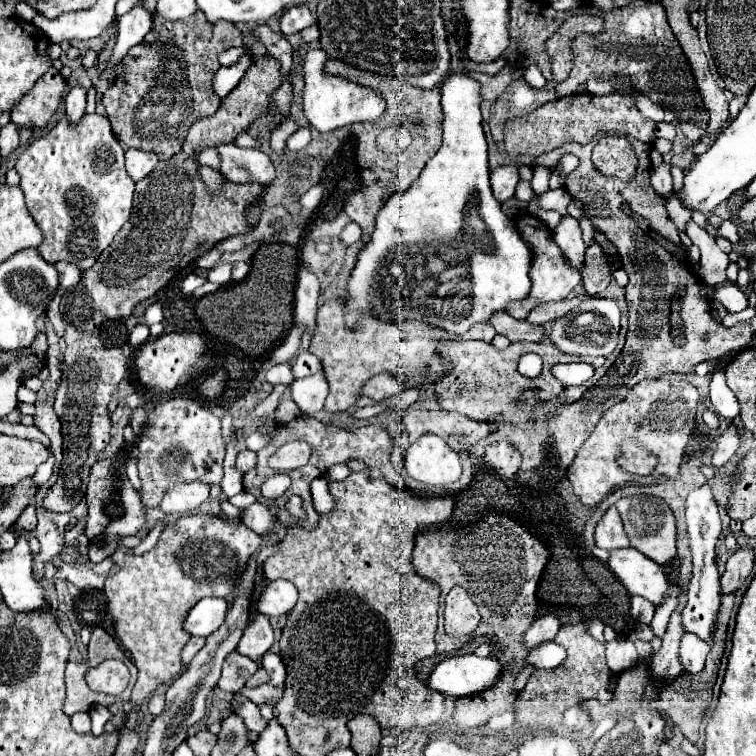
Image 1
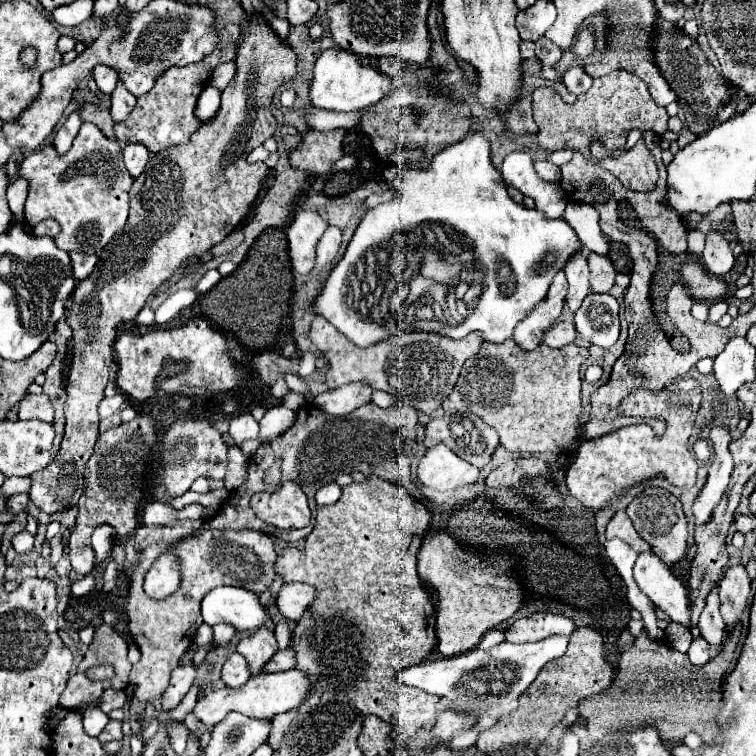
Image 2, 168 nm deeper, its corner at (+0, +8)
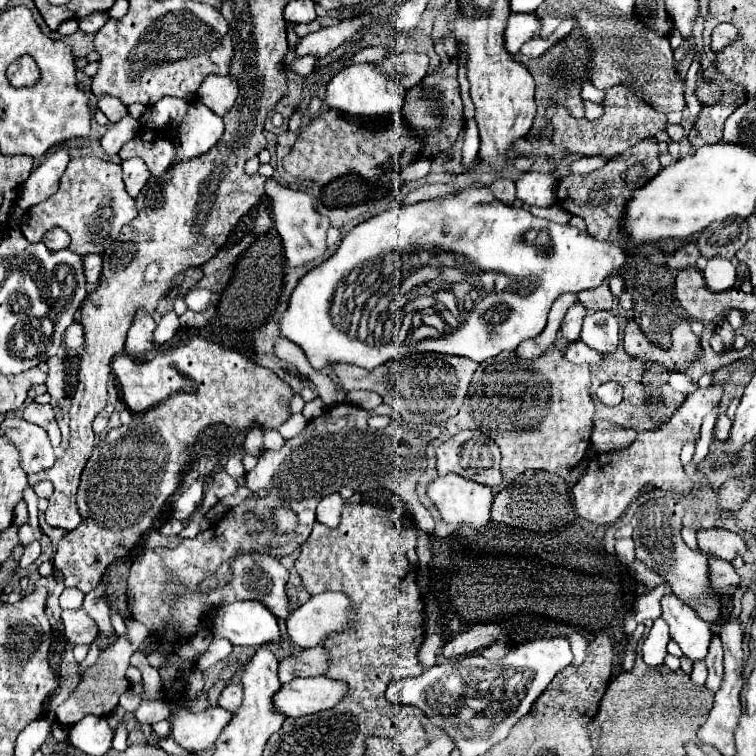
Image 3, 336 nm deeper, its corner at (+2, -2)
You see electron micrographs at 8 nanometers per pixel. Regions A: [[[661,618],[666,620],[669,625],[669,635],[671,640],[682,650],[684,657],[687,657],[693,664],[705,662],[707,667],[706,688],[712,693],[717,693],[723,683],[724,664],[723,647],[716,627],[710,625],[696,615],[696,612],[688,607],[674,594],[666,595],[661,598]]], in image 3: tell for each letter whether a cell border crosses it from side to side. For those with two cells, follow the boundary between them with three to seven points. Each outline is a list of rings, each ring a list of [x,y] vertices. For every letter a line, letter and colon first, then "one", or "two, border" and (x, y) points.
A: two, border (717, 632), (709, 643), (708, 653), (704, 660)

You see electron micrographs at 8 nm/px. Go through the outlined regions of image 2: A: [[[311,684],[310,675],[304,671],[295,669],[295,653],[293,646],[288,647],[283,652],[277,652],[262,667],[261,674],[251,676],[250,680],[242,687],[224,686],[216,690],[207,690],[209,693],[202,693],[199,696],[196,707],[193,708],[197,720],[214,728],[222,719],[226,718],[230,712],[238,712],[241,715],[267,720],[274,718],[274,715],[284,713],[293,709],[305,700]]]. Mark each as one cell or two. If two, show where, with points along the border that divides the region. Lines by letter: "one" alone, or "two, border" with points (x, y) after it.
A: two, border (294, 668), (277, 671), (261, 673)

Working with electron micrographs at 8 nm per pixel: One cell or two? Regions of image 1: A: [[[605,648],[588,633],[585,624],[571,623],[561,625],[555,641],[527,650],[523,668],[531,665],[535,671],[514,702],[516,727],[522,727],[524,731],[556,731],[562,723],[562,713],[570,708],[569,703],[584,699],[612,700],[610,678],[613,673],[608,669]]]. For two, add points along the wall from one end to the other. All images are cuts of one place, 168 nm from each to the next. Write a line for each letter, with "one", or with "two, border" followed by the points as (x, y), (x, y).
A: two, border (554, 641), (565, 649), (565, 659), (554, 668), (535, 670)

